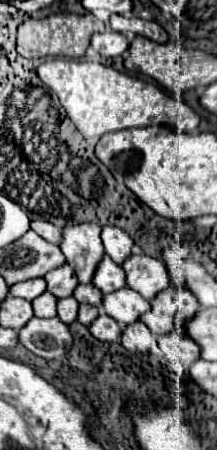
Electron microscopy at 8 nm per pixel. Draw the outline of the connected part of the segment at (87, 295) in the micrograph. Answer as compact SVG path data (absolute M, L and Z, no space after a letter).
M79 285L73 293L81 303L91 303L95 307L99 307L103 303L103 293L95 287L95 285Z

